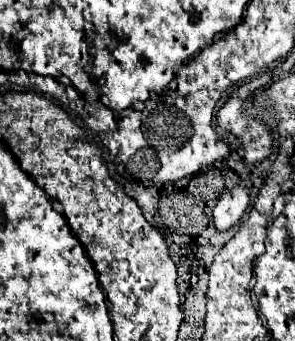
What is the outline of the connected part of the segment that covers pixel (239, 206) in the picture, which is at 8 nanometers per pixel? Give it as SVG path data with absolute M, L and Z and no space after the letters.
M237 189L237 193L223 193L213 207L213 225L217 231L231 229L245 213L249 205L249 191Z

